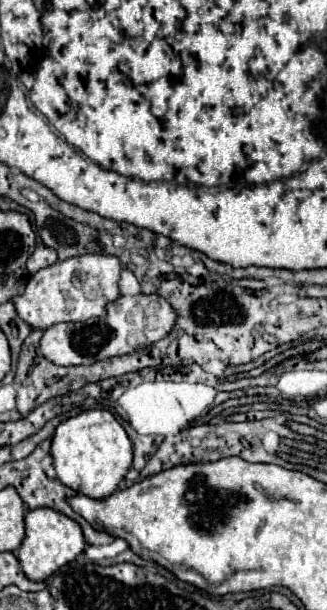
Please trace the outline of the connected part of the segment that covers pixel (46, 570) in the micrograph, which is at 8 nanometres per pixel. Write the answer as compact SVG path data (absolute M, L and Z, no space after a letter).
M42 507L42 509L28 511L24 523L26 523L26 537L16 555L30 581L48 579L56 569L74 561L76 555L80 555L86 549L86 541L84 541L80 525L54 509Z

